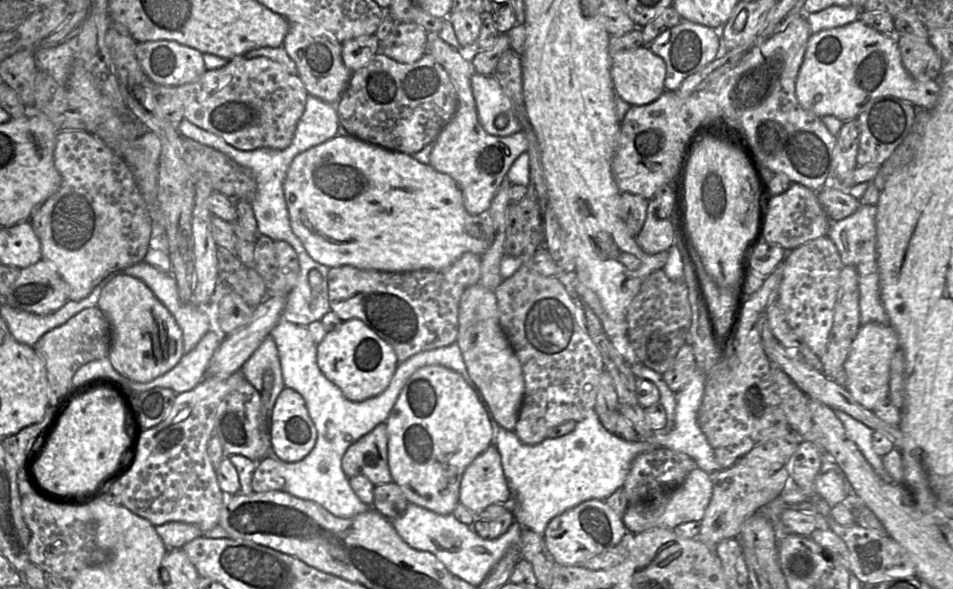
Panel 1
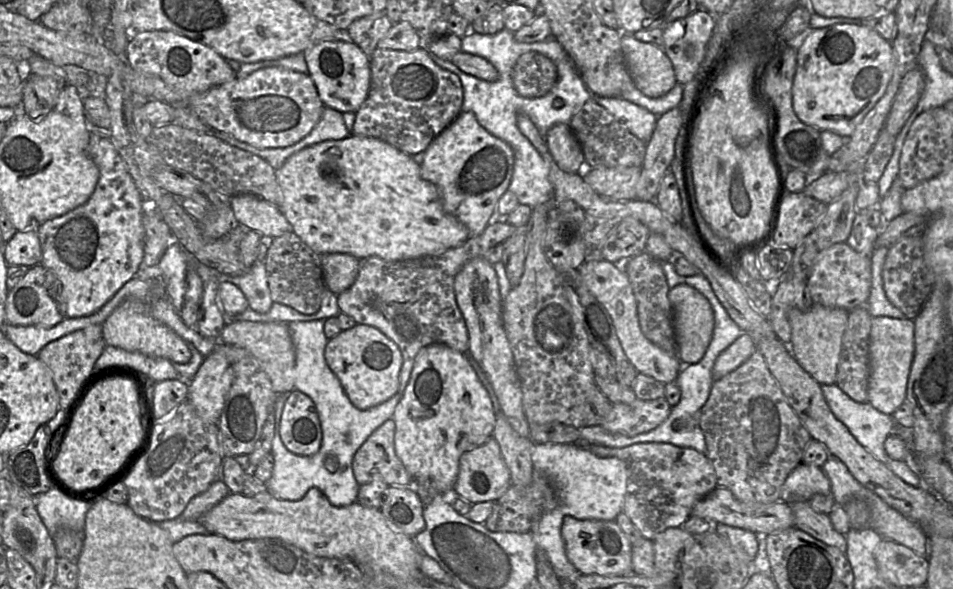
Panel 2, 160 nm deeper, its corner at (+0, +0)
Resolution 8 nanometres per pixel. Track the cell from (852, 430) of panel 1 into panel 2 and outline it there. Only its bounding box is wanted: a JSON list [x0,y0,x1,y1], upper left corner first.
[822,384,924,486]

